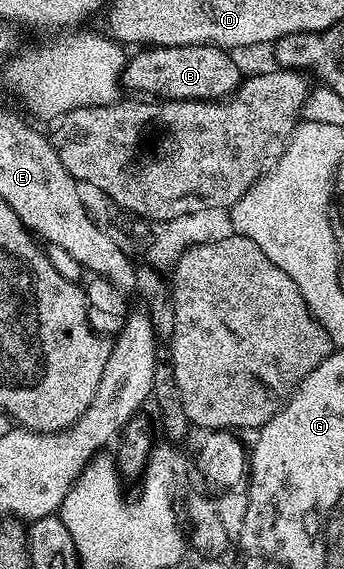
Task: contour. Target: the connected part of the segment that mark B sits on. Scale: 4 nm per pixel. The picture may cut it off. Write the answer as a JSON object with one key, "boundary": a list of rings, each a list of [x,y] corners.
{"boundary":[[[180,45],[179,47],[141,47],[125,62],[121,84],[126,90],[150,93],[153,99],[170,101],[219,101],[232,97],[243,80],[243,72],[230,54],[217,45]]]}

